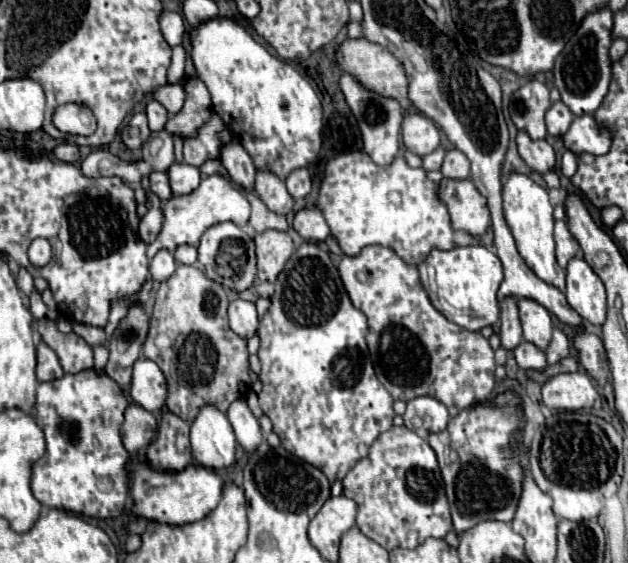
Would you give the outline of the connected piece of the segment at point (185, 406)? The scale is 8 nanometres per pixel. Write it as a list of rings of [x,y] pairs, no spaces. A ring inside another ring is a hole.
[[[178,265],[174,275],[160,283],[156,293],[144,355],[150,361],[158,361],[158,367],[166,373],[168,411],[188,423],[194,421],[202,405],[214,405],[226,413],[232,401],[244,399],[250,391],[246,339],[228,327],[228,303],[224,287],[210,281],[194,265]],[[158,339],[164,341],[156,343]]]

